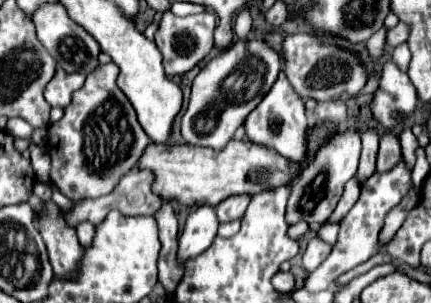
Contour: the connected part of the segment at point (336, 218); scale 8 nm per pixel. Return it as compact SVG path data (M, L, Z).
M354 176L352 180L346 182L346 186L344 186L344 194L342 194L342 198L340 198L336 210L332 212L330 220L332 220L332 222L340 222L340 220L344 218L344 214L350 210L350 206L352 206L356 200L358 200L358 178Z

